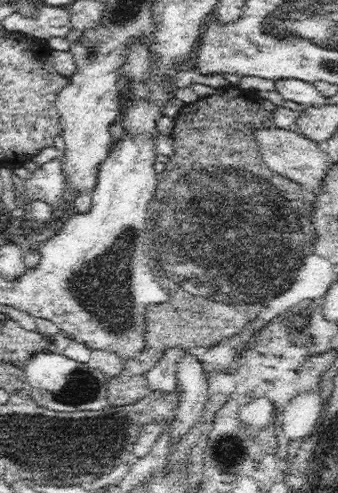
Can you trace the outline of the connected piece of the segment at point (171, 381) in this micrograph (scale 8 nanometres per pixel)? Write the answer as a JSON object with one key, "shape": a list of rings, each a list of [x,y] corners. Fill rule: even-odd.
{"shape":[[[171,347],[165,349],[156,365],[147,373],[149,389],[161,391],[161,393],[170,393],[177,387],[177,363],[178,360],[188,353],[188,349],[180,347]]]}

